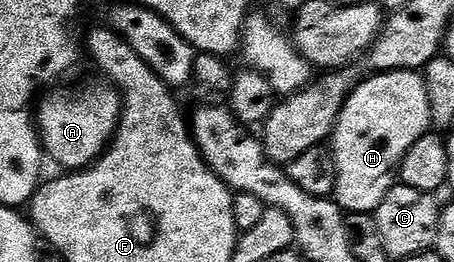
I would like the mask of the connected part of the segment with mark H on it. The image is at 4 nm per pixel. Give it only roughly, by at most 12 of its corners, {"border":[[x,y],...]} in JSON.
{"border":[[374,74],[331,135],[337,205],[373,214],[430,133],[425,80]]}

